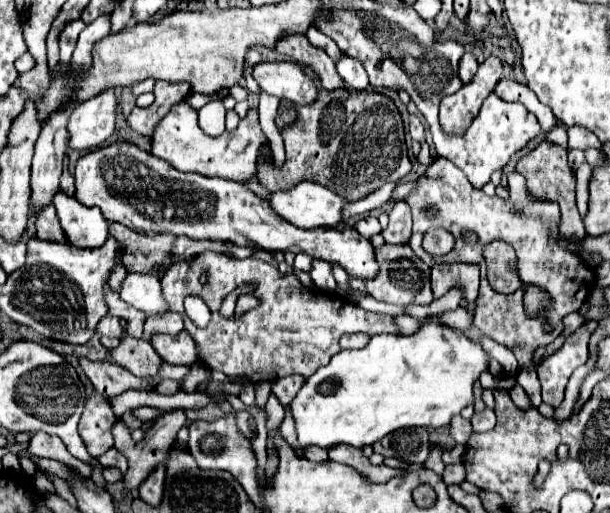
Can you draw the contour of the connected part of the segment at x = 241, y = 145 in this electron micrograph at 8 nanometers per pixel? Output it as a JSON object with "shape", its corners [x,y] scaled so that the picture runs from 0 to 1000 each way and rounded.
{"shape":[[[297,197],[284,205],[280,216],[264,232],[248,271],[251,302],[280,318],[290,333],[313,333],[339,345],[366,345],[379,353],[408,353],[421,341],[421,314],[428,310],[428,287],[441,283],[421,228],[421,212],[411,209],[405,224],[395,232],[385,255],[369,255],[359,267],[343,267],[323,244],[323,216]]]}

